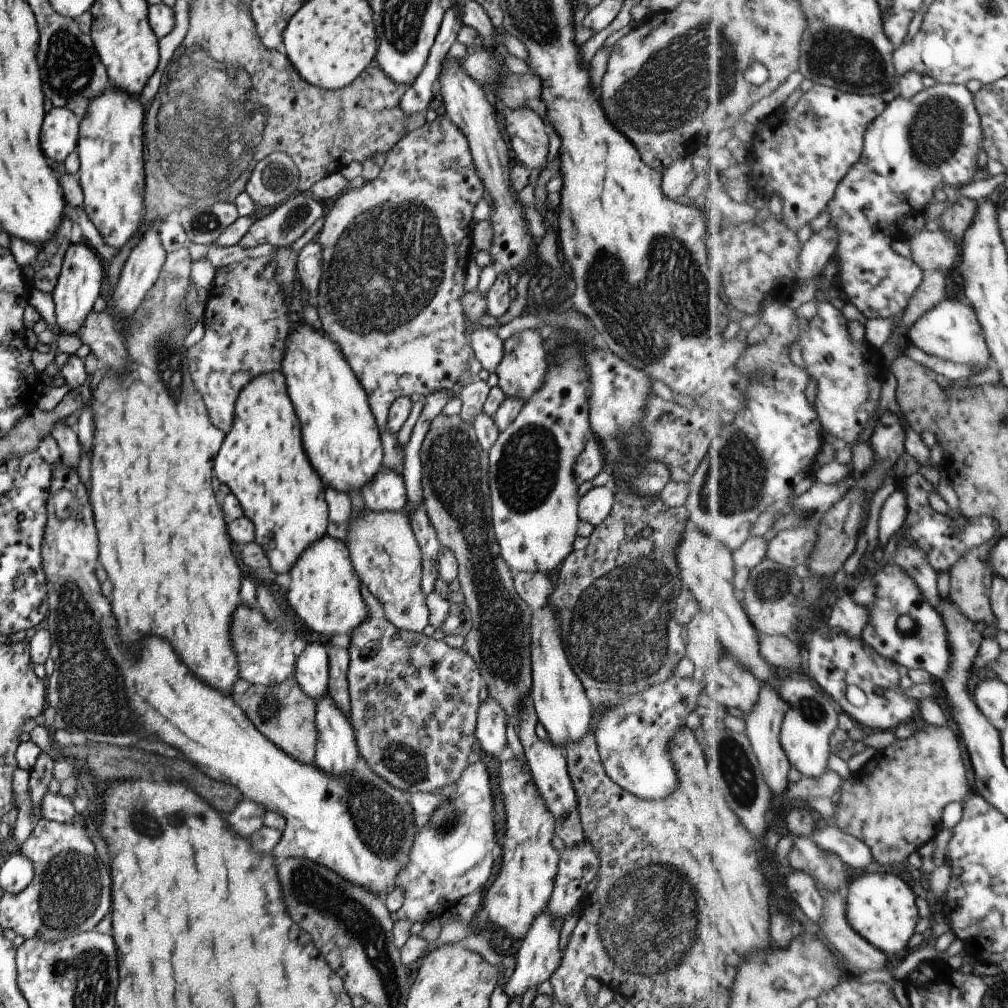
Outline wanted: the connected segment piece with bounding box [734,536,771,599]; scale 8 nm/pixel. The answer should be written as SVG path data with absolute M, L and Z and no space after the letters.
M754 536L745 543L744 547L735 550L736 585L741 599L744 599L744 593L747 590L754 568L757 568L762 562L769 559L770 544L771 541L768 542L764 536Z

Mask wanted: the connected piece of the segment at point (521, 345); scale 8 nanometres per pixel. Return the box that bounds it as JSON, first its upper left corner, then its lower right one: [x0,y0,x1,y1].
[498,330,548,402]

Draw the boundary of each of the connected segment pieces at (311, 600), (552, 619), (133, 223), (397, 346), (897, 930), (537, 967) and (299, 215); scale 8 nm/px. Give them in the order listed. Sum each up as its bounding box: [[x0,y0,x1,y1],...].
[[287,535,371,637],[513,573,594,751],[75,86,146,250],[316,115,483,476],[846,868,923,954],[504,912,563,998],[239,192,323,250]]

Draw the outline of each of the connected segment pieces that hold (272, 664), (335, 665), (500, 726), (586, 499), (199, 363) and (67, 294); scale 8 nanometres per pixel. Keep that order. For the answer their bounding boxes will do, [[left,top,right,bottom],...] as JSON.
[[231,606,297,685],[329,644,351,717],[475,696,508,757],[579,486,615,526],[187,257,290,434],[52,236,104,335]]

